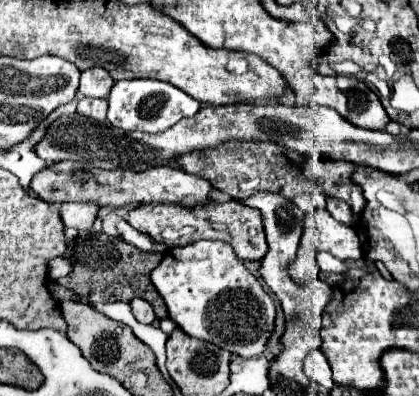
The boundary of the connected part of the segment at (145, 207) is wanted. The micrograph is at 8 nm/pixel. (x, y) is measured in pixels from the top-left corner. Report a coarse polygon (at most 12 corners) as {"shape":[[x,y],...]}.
{"shape":[[237,200],[141,204],[125,218],[167,248],[221,240],[267,254],[259,210]]}

